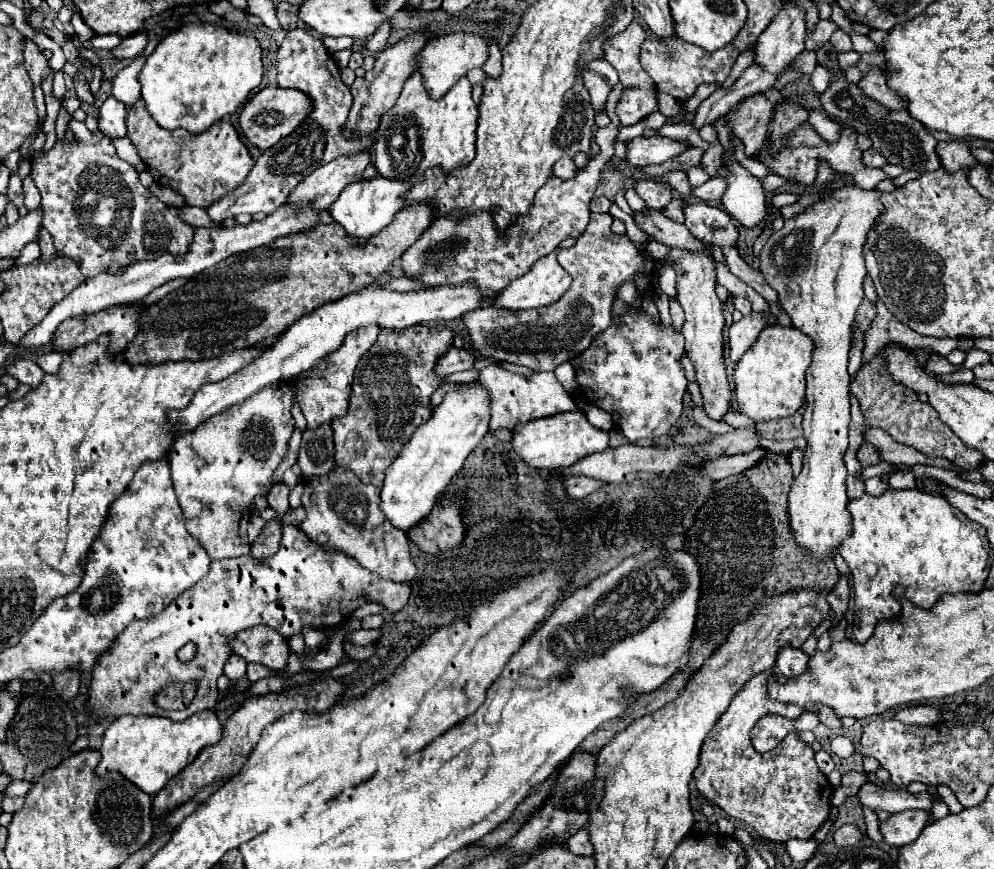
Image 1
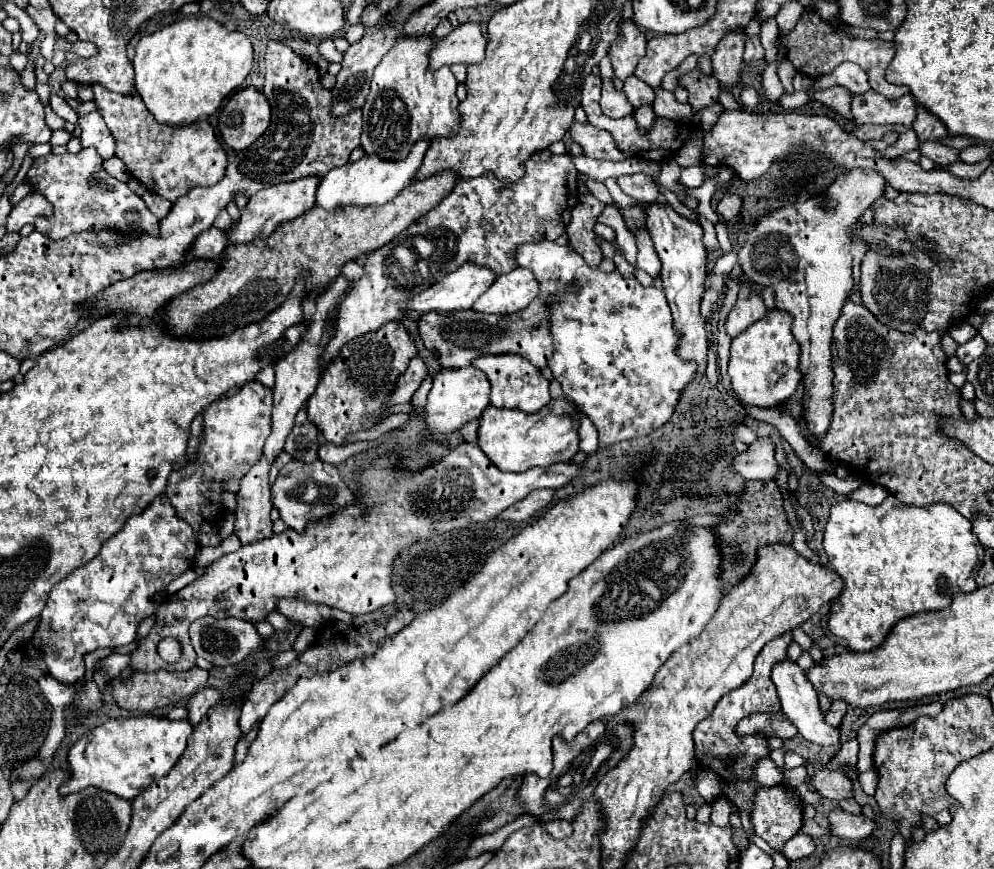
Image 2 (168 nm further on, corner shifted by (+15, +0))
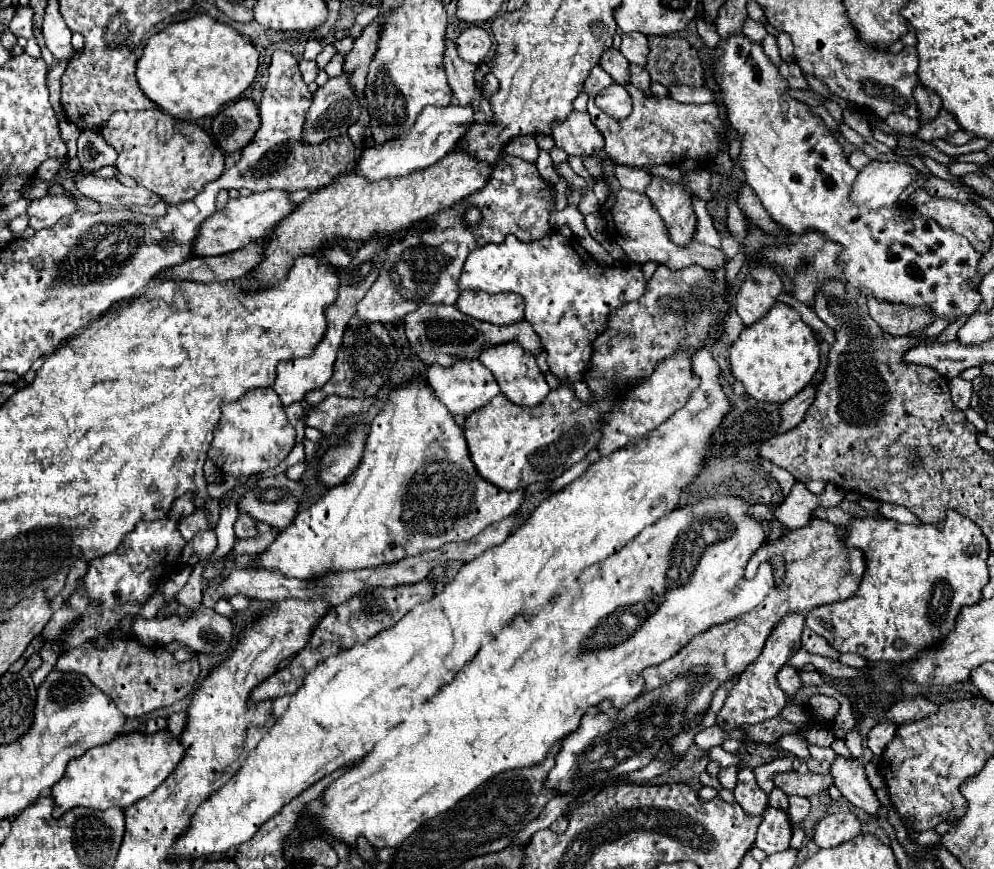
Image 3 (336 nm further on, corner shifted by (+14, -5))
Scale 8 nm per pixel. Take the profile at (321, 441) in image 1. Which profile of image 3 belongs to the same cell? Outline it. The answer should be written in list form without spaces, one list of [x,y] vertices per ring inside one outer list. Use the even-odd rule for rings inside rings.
[[[292,403],[288,407],[284,407],[286,415],[288,415],[288,421],[290,425],[296,429],[296,443],[302,443],[304,441],[304,429],[306,429],[306,413],[304,413],[304,407],[300,403]]]

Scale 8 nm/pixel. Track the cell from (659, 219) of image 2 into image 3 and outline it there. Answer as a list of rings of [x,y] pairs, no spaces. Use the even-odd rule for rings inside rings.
[[[656,177],[646,189],[646,195],[658,215],[664,219],[670,233],[670,241],[680,247],[692,243],[698,221],[690,207],[690,195],[686,195],[680,185],[670,185]]]

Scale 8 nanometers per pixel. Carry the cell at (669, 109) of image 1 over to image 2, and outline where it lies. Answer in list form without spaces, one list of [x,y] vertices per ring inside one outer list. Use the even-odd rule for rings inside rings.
[[[631,74],[631,76],[627,76],[623,80],[623,92],[627,94],[627,98],[633,104],[633,108],[641,108],[643,104],[651,104],[655,100],[653,88],[649,84],[637,80],[635,74]]]

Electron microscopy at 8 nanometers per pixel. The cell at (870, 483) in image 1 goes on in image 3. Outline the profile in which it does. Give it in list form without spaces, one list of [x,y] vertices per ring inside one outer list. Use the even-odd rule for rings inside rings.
[[[880,503],[880,509],[878,513],[886,519],[894,519],[894,521],[900,521],[900,523],[920,523],[908,509],[900,507],[900,505],[894,505],[894,503]]]

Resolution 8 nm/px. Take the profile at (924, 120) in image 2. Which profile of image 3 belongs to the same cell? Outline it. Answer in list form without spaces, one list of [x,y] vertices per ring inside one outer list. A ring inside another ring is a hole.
[[[918,85],[914,89],[914,99],[916,99],[918,111],[920,111],[920,117],[918,117],[920,123],[928,123],[938,117],[940,109],[942,109],[942,99],[934,91],[928,91],[922,85]]]

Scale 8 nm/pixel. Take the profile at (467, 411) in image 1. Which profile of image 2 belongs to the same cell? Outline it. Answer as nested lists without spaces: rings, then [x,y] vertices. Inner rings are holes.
[[[475,366],[457,368],[457,370],[455,368],[439,370],[437,374],[433,374],[433,388],[427,396],[427,418],[425,418],[427,428],[431,430],[431,434],[459,430],[465,422],[481,416],[483,408],[489,404],[489,392],[491,392],[491,382]]]

